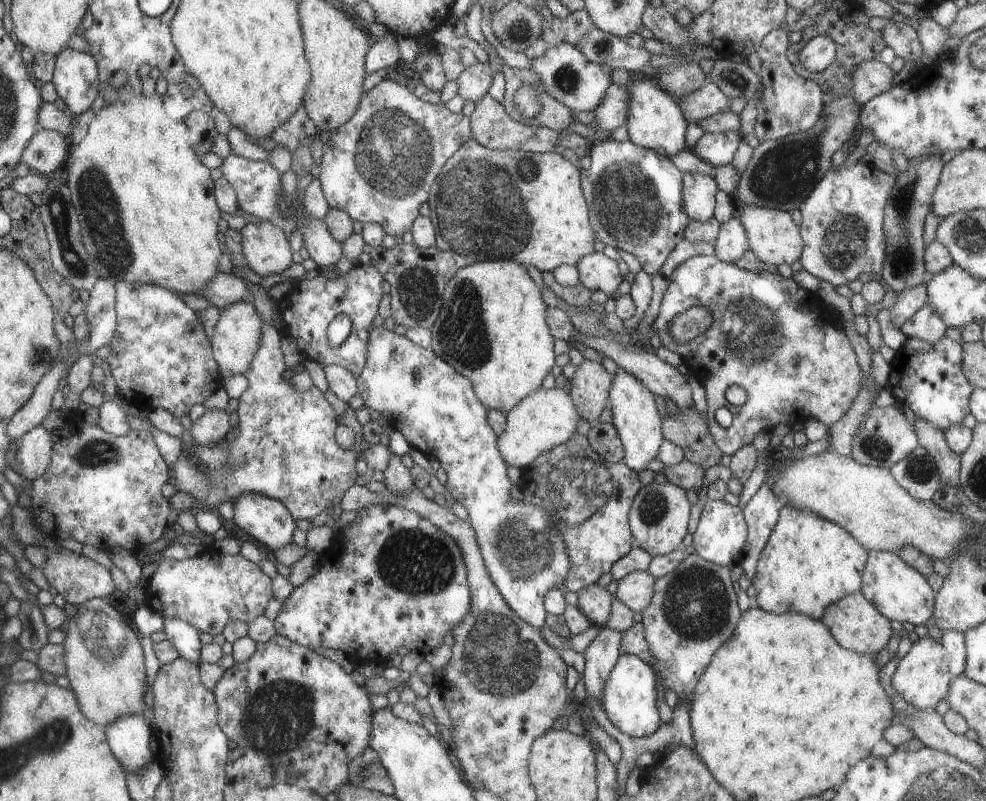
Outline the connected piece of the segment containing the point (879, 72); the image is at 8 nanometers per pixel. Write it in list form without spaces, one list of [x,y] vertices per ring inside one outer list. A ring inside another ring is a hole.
[[[878,59],[862,62],[852,70],[852,85],[850,92],[856,103],[861,106],[870,98],[887,92],[891,87],[894,74],[891,69]]]

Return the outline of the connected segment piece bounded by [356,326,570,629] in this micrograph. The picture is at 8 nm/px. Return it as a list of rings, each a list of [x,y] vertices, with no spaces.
[[[382,326],[375,327],[368,335],[366,365],[356,376],[356,385],[365,407],[386,415],[391,428],[400,432],[411,448],[417,448],[428,458],[435,458],[439,462],[446,474],[444,488],[453,501],[467,511],[467,522],[474,530],[486,570],[499,594],[523,622],[543,628],[546,615],[543,596],[556,587],[557,581],[567,578],[570,570],[566,546],[556,523],[549,519],[547,510],[511,499],[511,482],[506,473],[508,464],[498,449],[497,435],[486,421],[487,408],[474,393],[473,383],[429,348],[421,348],[407,337],[396,335]]]

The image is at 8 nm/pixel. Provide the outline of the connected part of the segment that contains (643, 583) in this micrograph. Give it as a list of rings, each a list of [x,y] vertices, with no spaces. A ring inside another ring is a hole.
[[[631,571],[617,581],[615,599],[619,599],[633,612],[641,612],[651,600],[654,578],[647,571]]]

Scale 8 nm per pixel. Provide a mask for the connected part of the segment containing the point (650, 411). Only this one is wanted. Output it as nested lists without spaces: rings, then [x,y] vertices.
[[[618,368],[612,376],[607,404],[609,404],[611,410],[612,425],[615,427],[622,442],[624,450],[623,462],[635,472],[646,469],[646,464],[652,459],[657,458],[656,454],[658,453],[659,445],[662,444],[662,440],[664,439],[661,438],[662,420],[659,420],[659,412],[657,412],[657,408],[655,408],[655,398],[653,398],[653,394],[651,394],[651,390],[649,390],[639,378],[634,377],[631,373],[628,373],[627,370]]]

